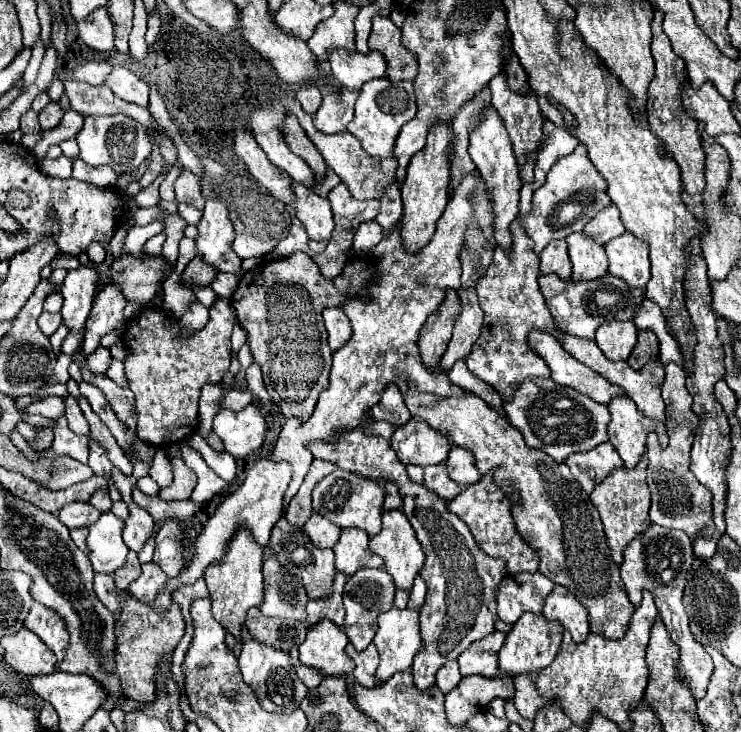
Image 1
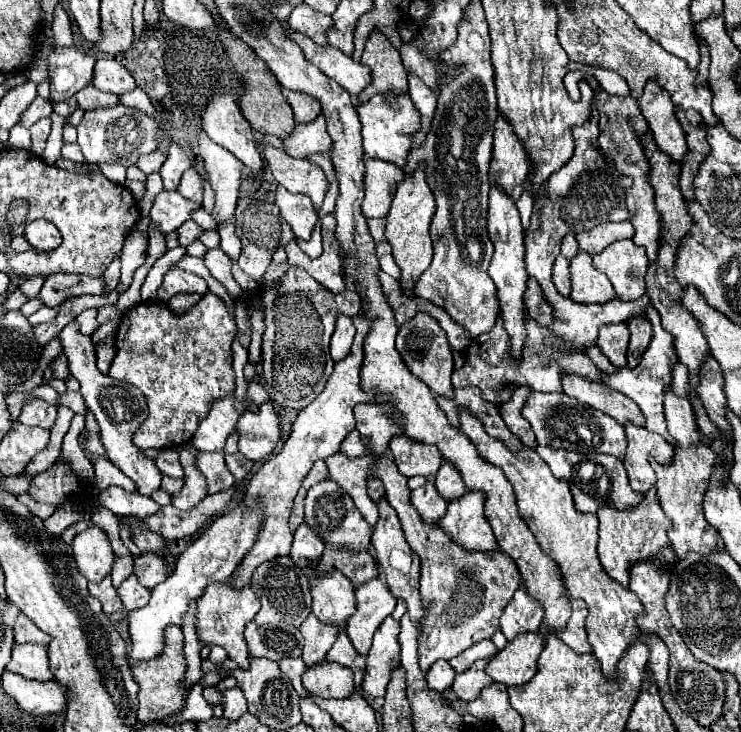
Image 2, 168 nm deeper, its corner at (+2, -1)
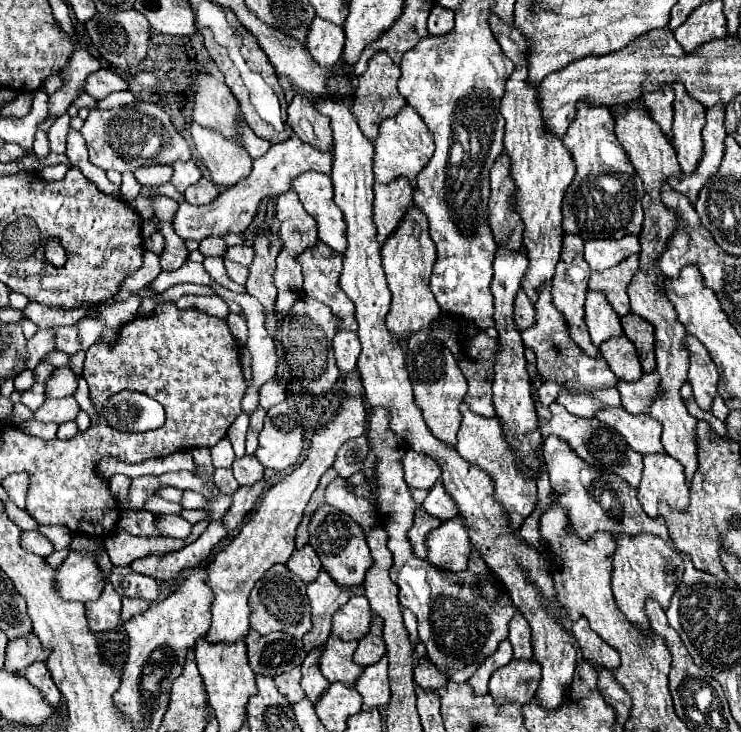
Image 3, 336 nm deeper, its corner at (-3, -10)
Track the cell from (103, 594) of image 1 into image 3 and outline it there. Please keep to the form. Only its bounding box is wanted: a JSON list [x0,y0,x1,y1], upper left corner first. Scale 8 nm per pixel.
[87,582,121,632]

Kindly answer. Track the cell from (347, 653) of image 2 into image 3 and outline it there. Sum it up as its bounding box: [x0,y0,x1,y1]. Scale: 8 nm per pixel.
[319,636,363,686]

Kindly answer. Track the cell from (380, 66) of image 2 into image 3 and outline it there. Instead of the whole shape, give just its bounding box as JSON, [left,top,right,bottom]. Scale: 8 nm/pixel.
[351,52,407,140]

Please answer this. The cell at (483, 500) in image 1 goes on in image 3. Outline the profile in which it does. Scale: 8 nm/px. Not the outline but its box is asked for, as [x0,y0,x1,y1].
[427,516,473,572]

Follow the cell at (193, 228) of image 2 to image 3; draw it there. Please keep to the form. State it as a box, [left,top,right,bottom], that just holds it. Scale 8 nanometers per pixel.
[199,238,227,258]

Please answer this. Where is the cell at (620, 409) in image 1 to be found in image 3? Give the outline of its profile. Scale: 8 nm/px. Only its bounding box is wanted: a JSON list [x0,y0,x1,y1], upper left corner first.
[639,454,689,518]

